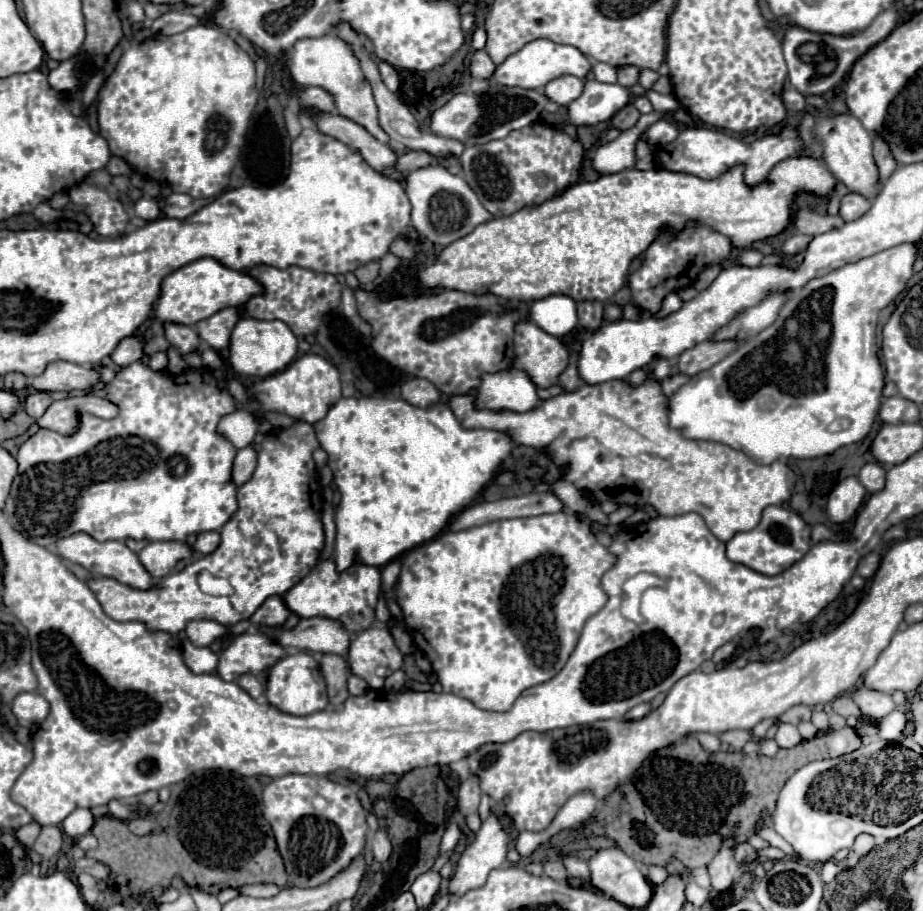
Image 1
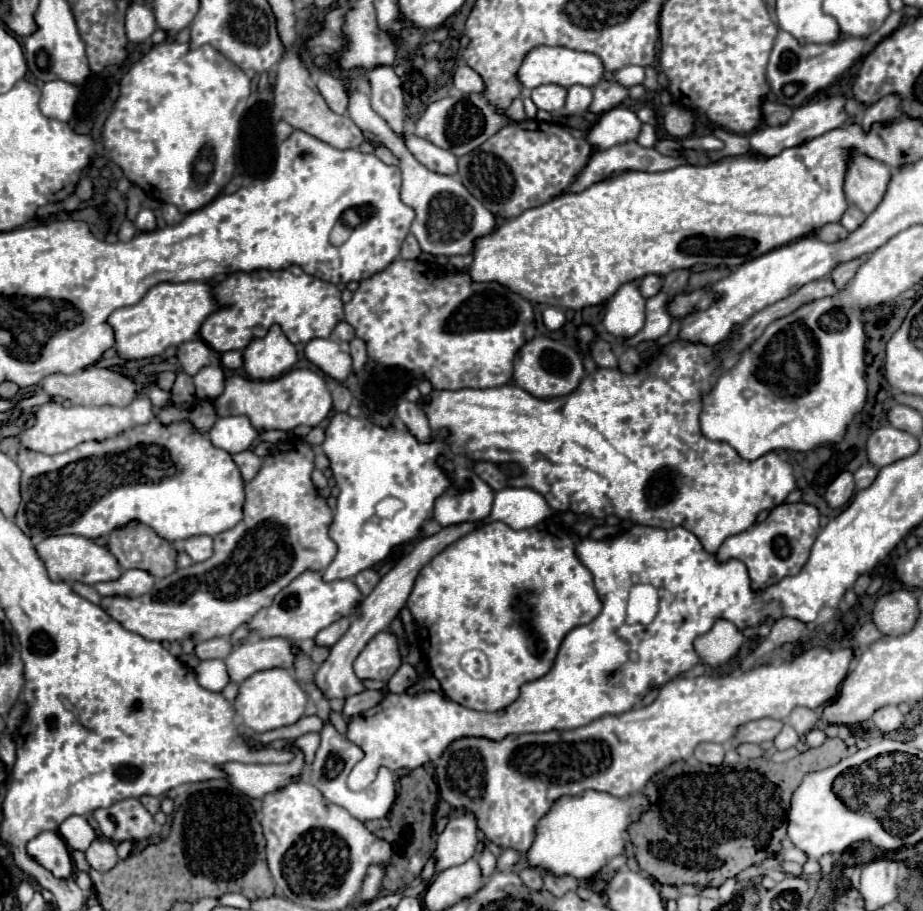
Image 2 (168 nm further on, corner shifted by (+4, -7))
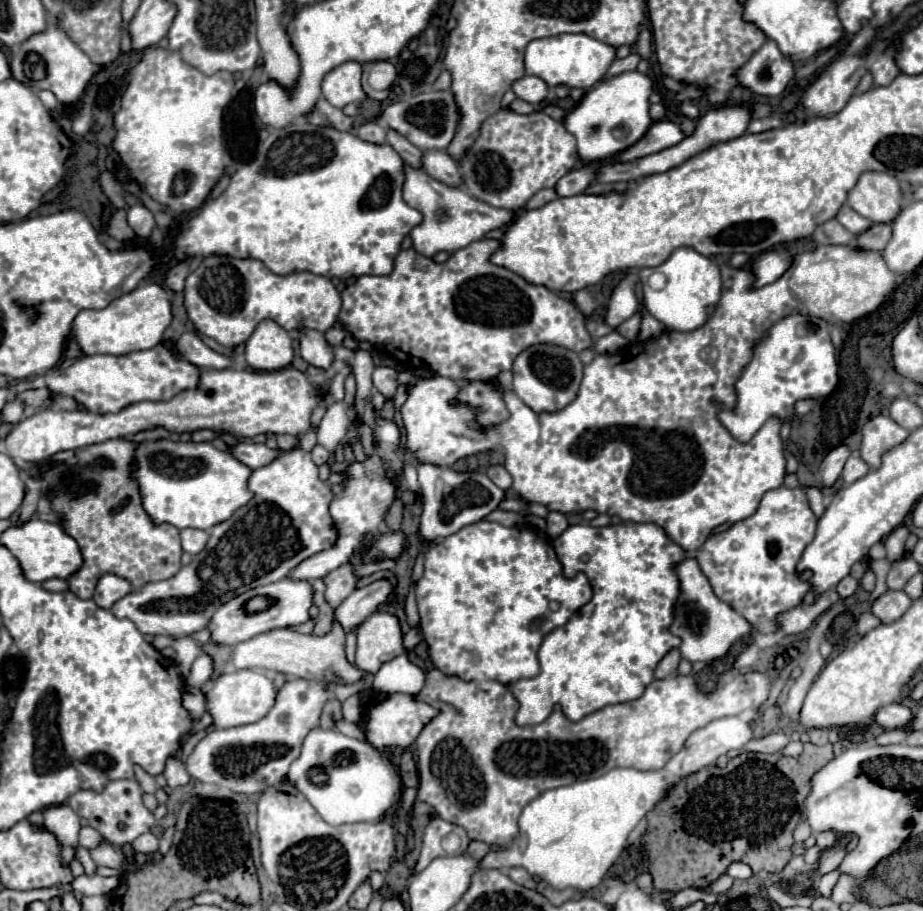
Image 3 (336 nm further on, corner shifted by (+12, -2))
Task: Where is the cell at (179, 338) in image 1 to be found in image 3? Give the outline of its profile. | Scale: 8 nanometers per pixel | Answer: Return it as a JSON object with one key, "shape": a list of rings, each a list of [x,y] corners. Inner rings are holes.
{"shape":[[[185,332],[185,334],[177,340],[177,350],[179,350],[179,354],[181,354],[187,362],[191,362],[191,364],[195,364],[195,366],[199,366],[199,368],[223,370],[223,368],[229,368],[229,364],[231,364],[231,360],[229,360],[227,356],[221,356],[221,354],[217,354],[215,350],[211,350],[209,346],[205,346],[205,344],[201,342],[199,336],[195,336],[195,334],[191,334],[191,332]]]}

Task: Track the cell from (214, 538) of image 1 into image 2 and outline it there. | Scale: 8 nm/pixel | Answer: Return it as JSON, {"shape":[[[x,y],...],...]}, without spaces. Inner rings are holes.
{"shape":[[[199,535],[199,537],[189,537],[183,545],[183,549],[187,551],[187,555],[199,563],[205,561],[213,555],[213,539],[209,535]]]}

